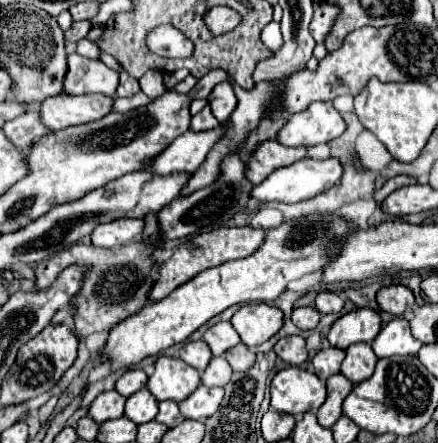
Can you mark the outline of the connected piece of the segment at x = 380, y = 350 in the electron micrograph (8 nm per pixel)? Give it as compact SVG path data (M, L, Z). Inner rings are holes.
M406 318L390 320L380 334L372 340L374 354L378 358L390 356L416 356L420 350L420 340L416 340L410 332L410 324Z

